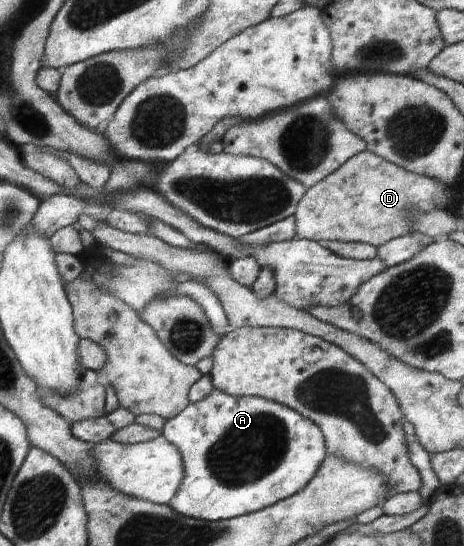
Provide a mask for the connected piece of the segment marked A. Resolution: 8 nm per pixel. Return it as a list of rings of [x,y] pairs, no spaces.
[[[217,388],[166,420],[161,433],[177,446],[184,465],[183,481],[168,505],[177,514],[208,522],[250,514],[300,493],[327,456],[324,435],[313,421],[282,403],[257,396],[235,397]]]

